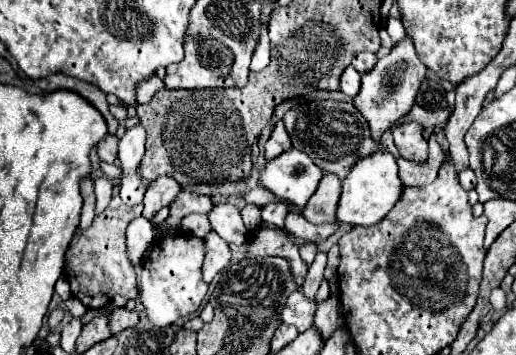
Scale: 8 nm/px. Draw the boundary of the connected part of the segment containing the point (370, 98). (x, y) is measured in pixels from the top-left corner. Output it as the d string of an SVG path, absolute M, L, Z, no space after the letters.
M405 35L403 41L399 41L391 53L377 61L377 67L369 71L367 75L361 75L361 91L355 97L357 109L367 117L371 125L371 133L377 141L381 141L381 133L385 129L391 129L415 103L415 95L423 79L427 77L427 67L417 59L413 41L409 35Z

